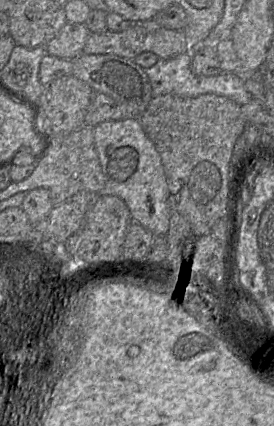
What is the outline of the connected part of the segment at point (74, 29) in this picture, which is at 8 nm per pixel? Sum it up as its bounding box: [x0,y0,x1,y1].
[46,22,91,60]

